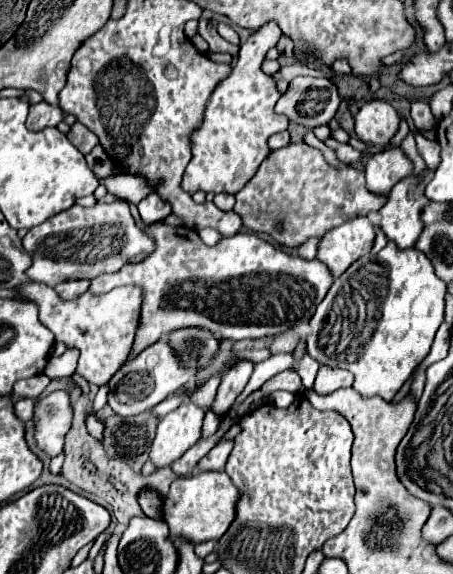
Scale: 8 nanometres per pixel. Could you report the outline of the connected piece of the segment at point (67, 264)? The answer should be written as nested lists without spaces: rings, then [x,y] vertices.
[[[100,201],[94,207],[74,205],[52,215],[38,227],[32,227],[24,235],[22,245],[32,255],[26,277],[48,287],[56,287],[70,279],[94,279],[102,273],[114,273],[124,263],[136,263],[152,251],[150,237],[136,225],[126,201]]]

